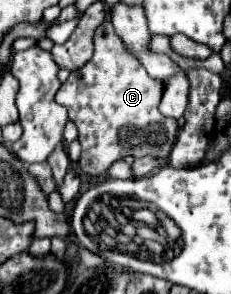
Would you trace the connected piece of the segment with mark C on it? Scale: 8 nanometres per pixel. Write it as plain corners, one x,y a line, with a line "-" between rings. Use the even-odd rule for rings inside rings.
109,19
101,27
97,27
93,43
95,43
95,53
93,53
91,61
85,67
69,73
69,79
61,85
61,89
55,95
55,101
67,107
69,119
79,129
79,143
83,147
79,167
89,175
103,175
109,165
113,165
117,159
125,159
127,155
131,155
131,157
147,157
149,155
153,159
161,159
163,167
169,165
169,153
177,139
177,121
163,117
157,109
159,101
161,101
161,93
163,93
161,83
151,79
145,73
143,65
127,53
125,45
117,37

